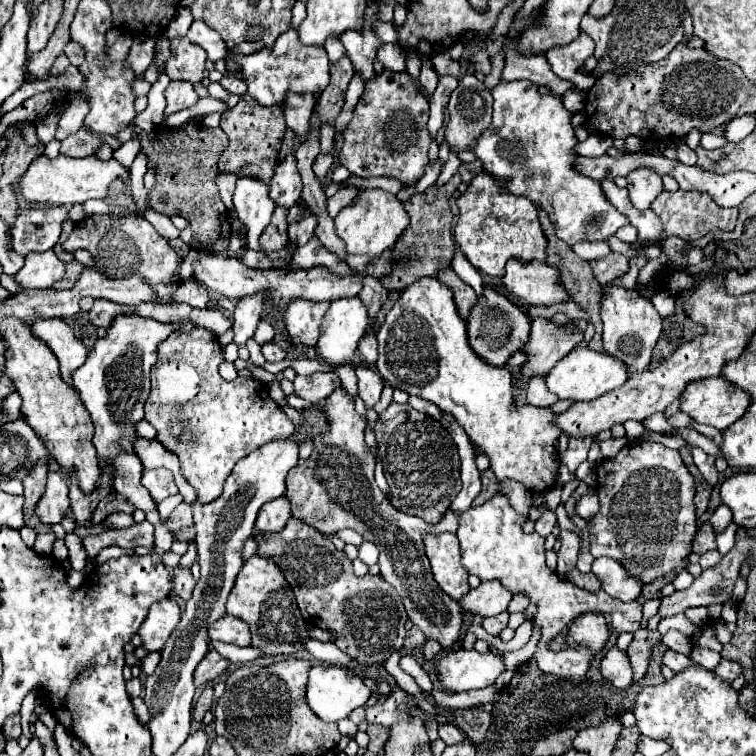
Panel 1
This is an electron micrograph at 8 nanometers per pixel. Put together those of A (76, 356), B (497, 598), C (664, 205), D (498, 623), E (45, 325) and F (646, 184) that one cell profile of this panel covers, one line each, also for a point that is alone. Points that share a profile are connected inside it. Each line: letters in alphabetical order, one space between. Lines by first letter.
A E
B
C
D
F

